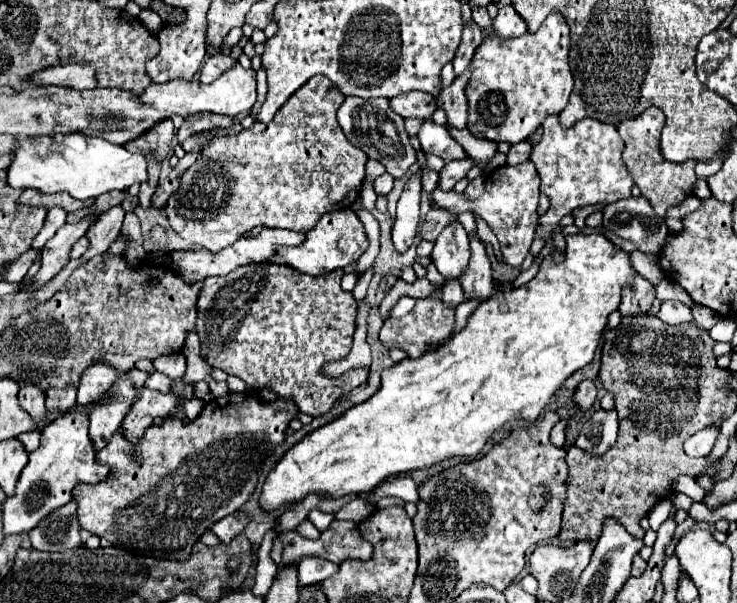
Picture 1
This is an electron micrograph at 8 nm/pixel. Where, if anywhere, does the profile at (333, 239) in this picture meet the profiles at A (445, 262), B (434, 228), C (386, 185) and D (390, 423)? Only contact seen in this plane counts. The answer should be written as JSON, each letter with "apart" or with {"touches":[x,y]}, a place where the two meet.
{"A":"apart","B":"apart","C":"apart","D":"apart"}

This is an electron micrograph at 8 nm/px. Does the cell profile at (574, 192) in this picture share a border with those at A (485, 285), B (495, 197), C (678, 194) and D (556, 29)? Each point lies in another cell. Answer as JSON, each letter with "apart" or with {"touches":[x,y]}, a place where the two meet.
{"A":"apart","B":{"touches":[538,174]},"C":{"touches":[622,158]},"D":{"touches":[547,117]}}

